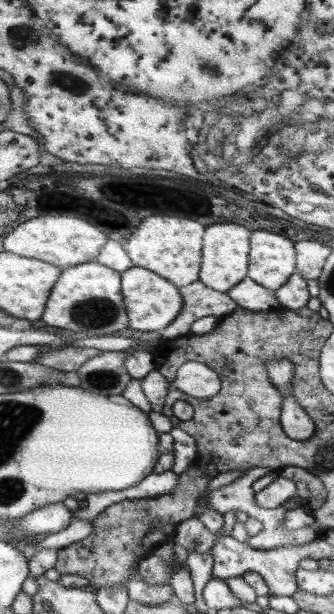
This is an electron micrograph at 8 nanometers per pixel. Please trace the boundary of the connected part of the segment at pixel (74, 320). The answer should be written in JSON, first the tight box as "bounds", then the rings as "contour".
{"bounds":[42,261,129,337],"contour":[[[97,261],[63,268],[60,279],[52,288],[42,320],[49,326],[87,333],[94,337],[113,335],[129,327],[128,308],[125,306],[122,292],[122,273],[104,264],[99,264]]]}

